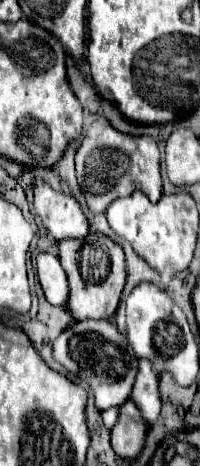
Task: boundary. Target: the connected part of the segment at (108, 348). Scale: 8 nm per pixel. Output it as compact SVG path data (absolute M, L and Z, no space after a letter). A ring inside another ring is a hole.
M80 320L68 326L62 336L54 340L54 358L72 374L86 370L86 384L94 390L96 406L108 410L112 406L122 406L134 386L138 372L138 358L128 344L126 334L122 334L110 320Z

